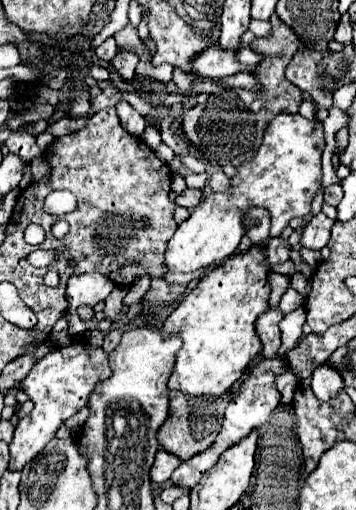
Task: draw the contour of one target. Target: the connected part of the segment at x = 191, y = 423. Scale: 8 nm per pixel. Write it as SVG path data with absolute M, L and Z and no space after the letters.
M237 382L231 388L231 392L227 392L225 396L219 396L219 398L211 398L211 396L189 398L189 396L183 396L183 392L169 392L169 418L161 424L161 428L157 432L157 440L159 440L161 448L169 454L175 454L179 460L187 460L187 458L203 452L207 446L211 446L223 424L223 412L227 408L227 404L235 398L239 384L241 382Z

